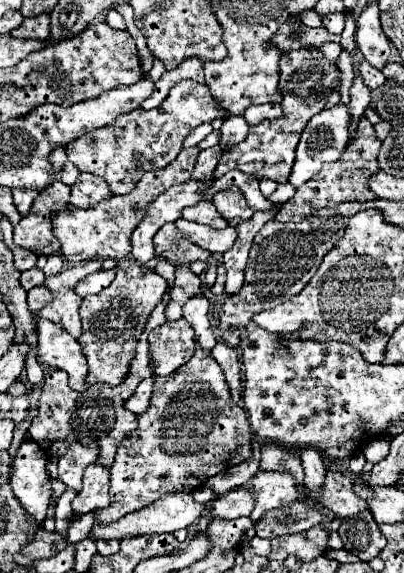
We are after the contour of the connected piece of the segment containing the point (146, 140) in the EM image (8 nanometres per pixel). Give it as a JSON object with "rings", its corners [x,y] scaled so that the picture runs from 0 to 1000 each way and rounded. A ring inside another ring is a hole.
{"rings":[[[443,141],[389,190],[329,190],[324,197],[295,201],[275,218],[176,246],[176,253],[166,253],[166,274],[200,302],[255,309],[280,340],[309,340],[344,319],[354,302],[418,288],[443,271],[458,239],[488,218],[552,204],[557,194],[532,187],[512,148],[488,141]]]}

